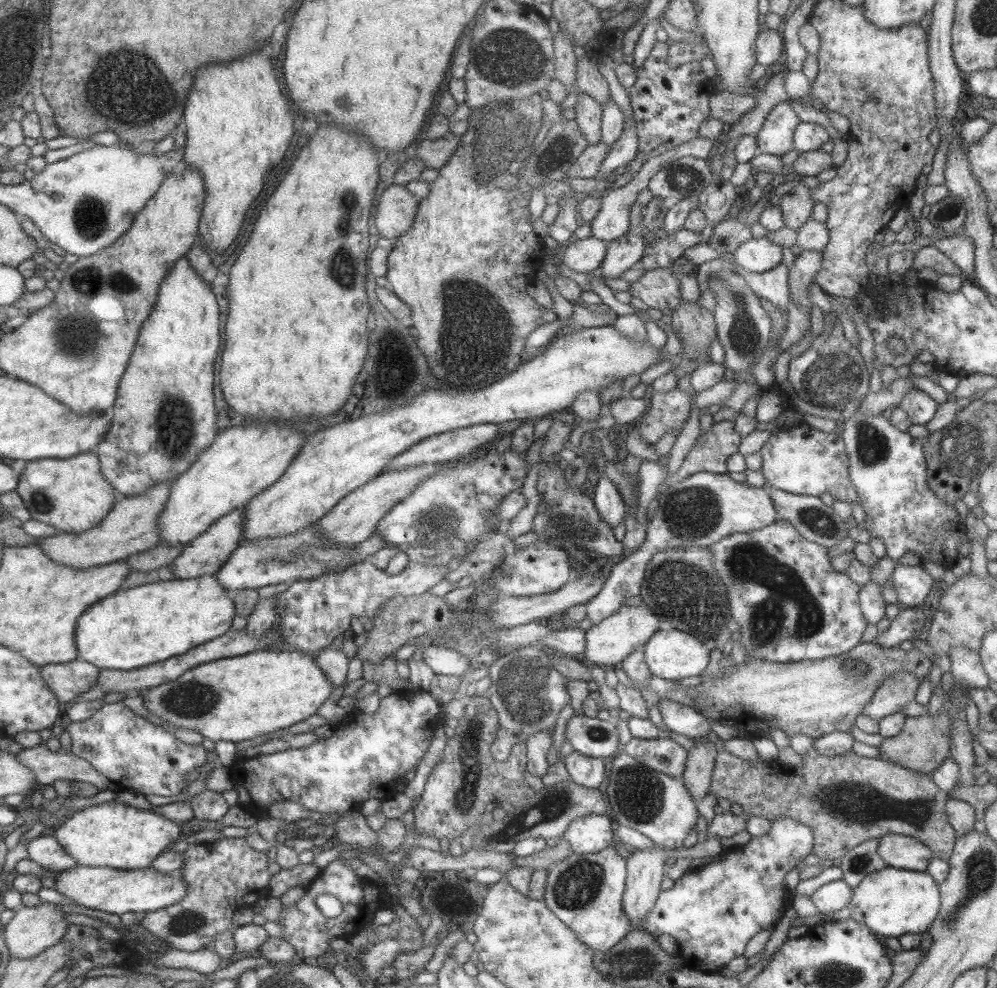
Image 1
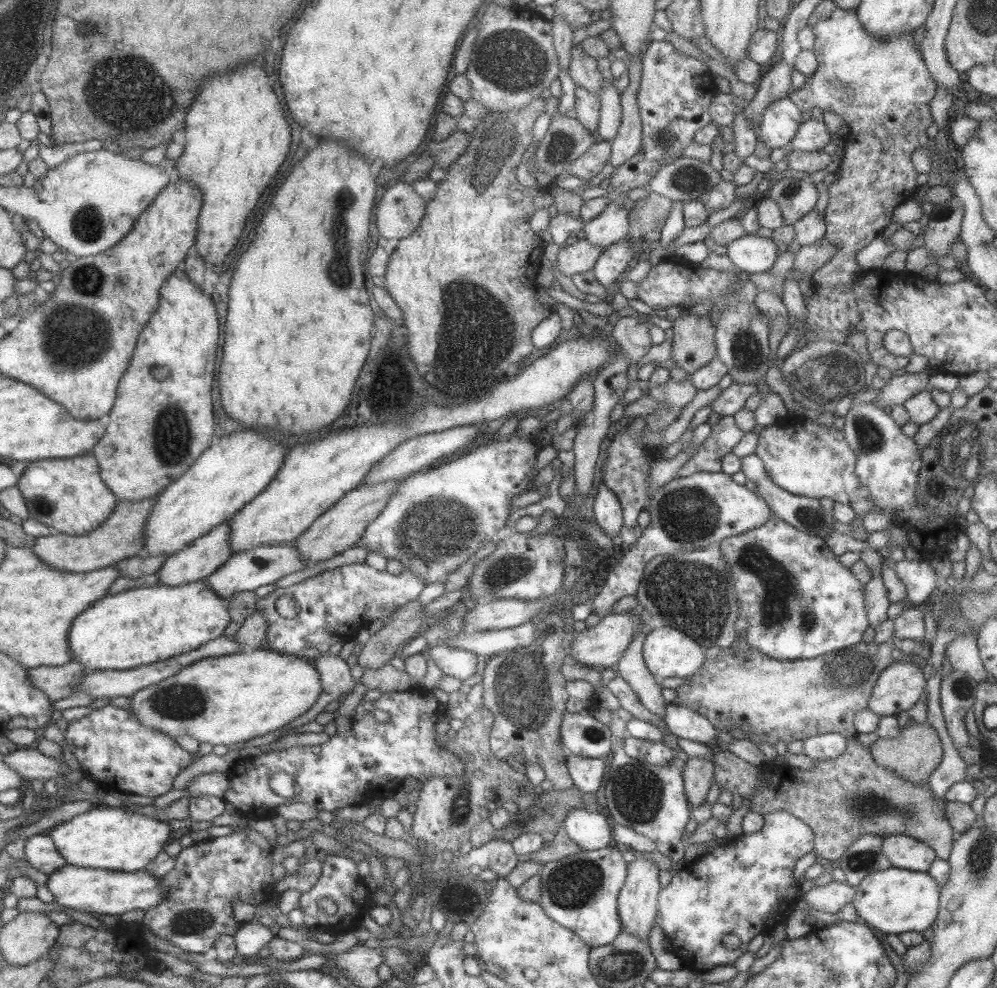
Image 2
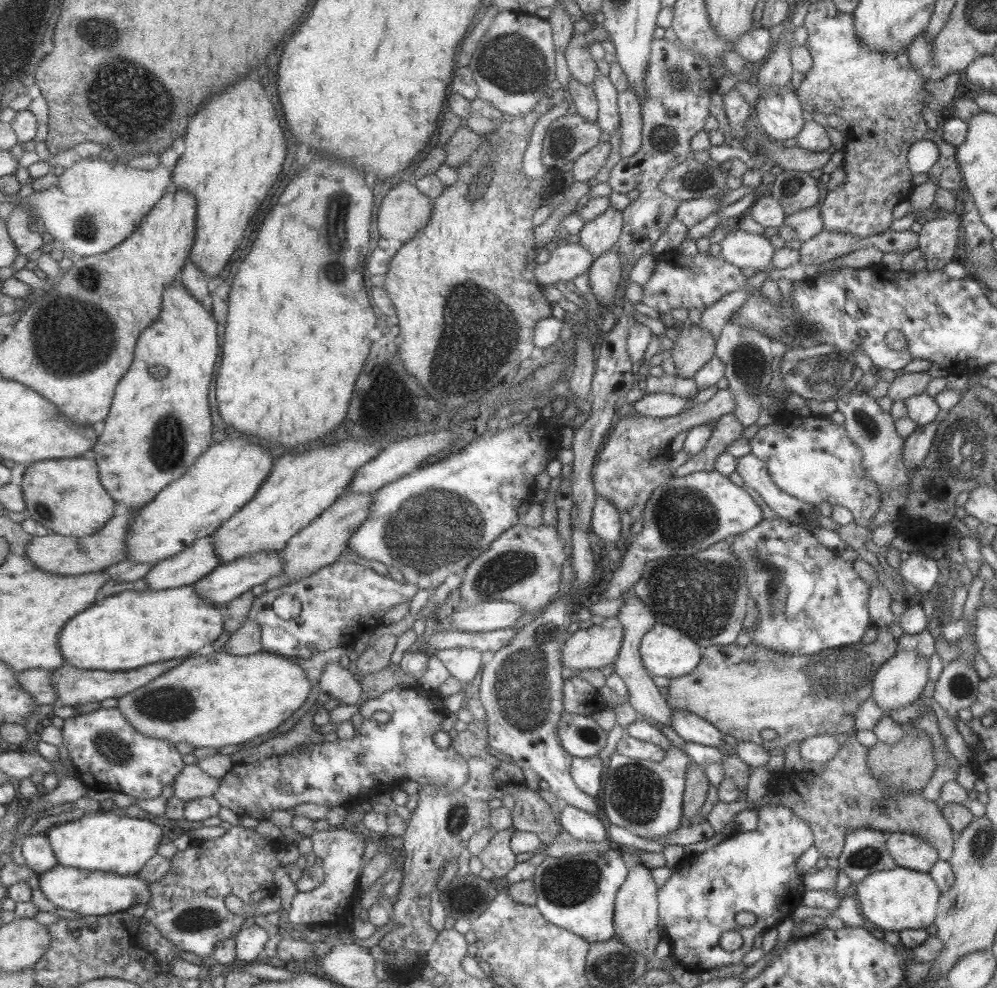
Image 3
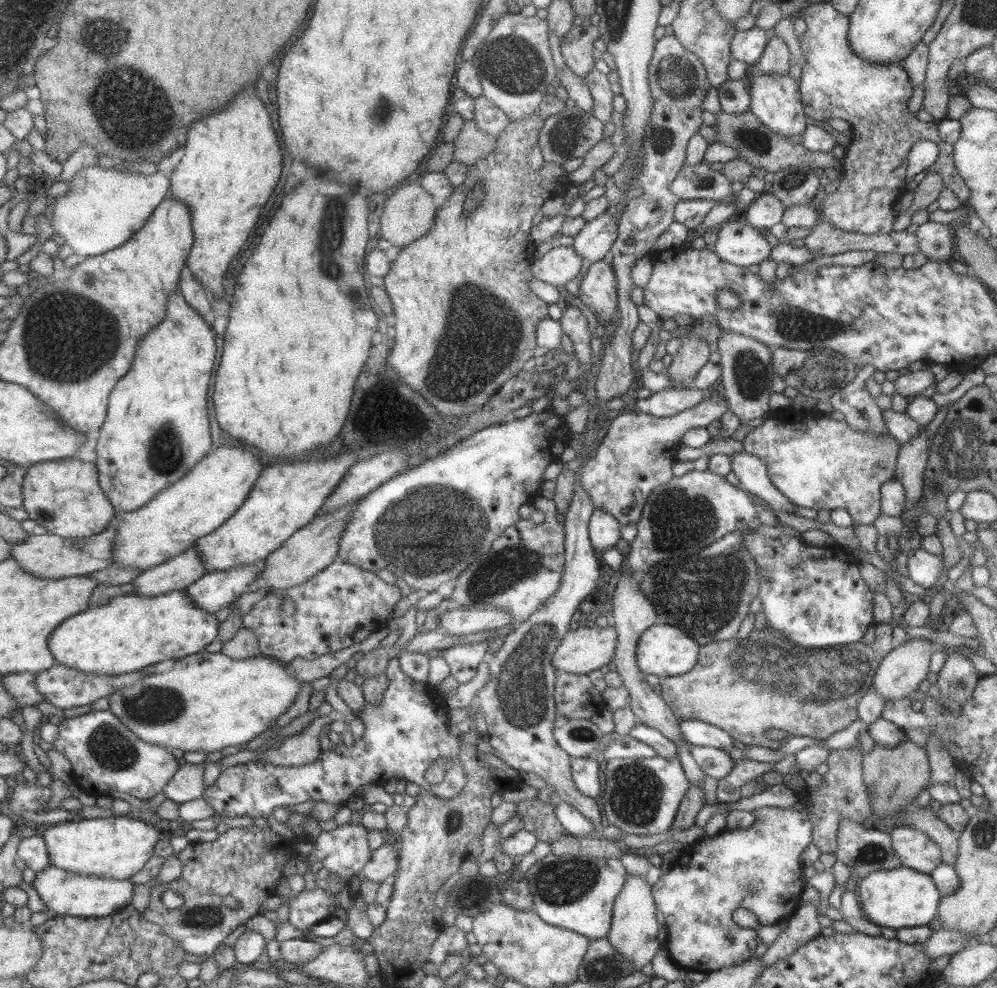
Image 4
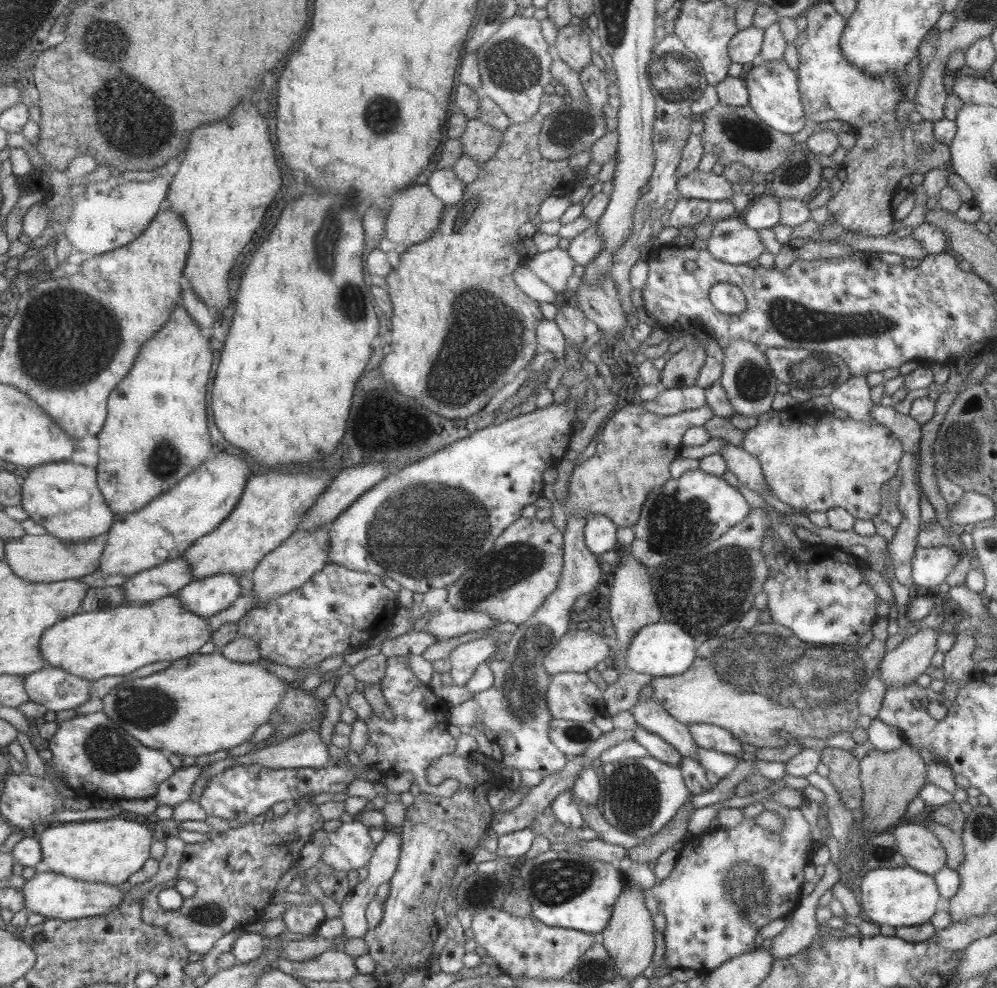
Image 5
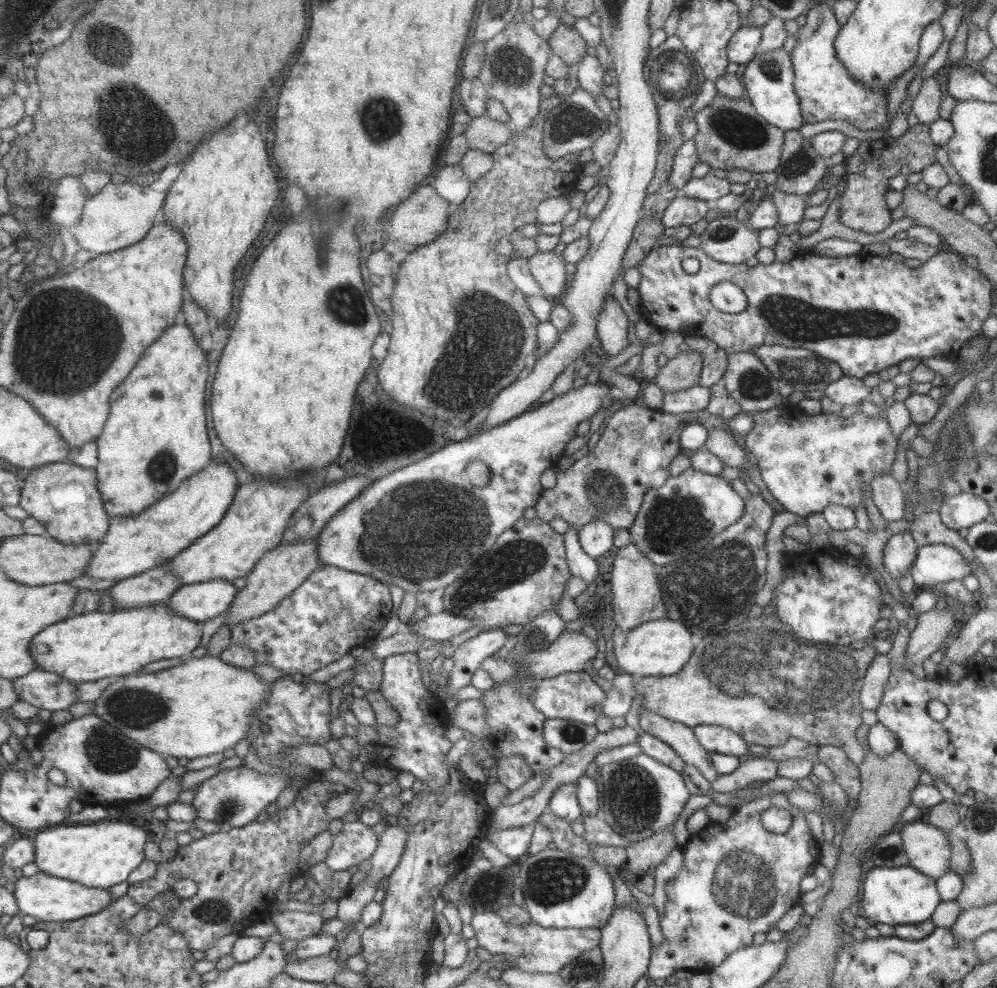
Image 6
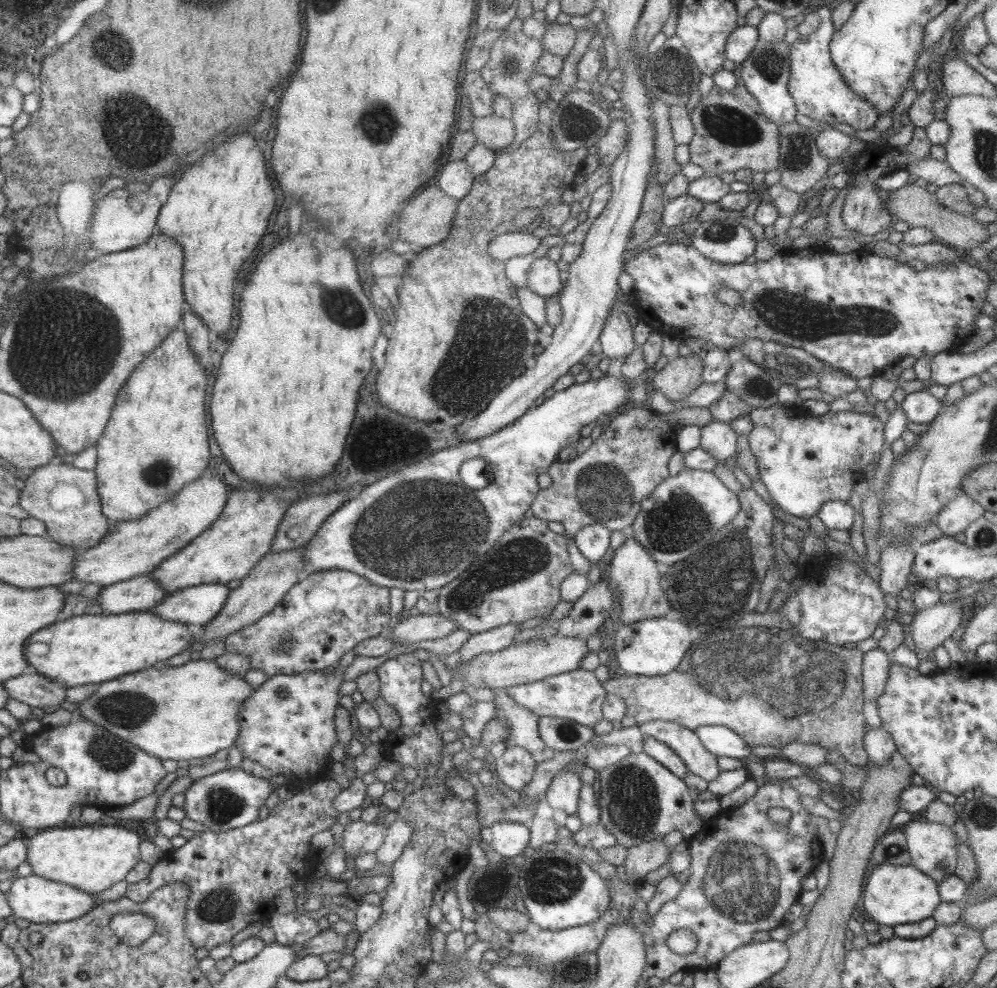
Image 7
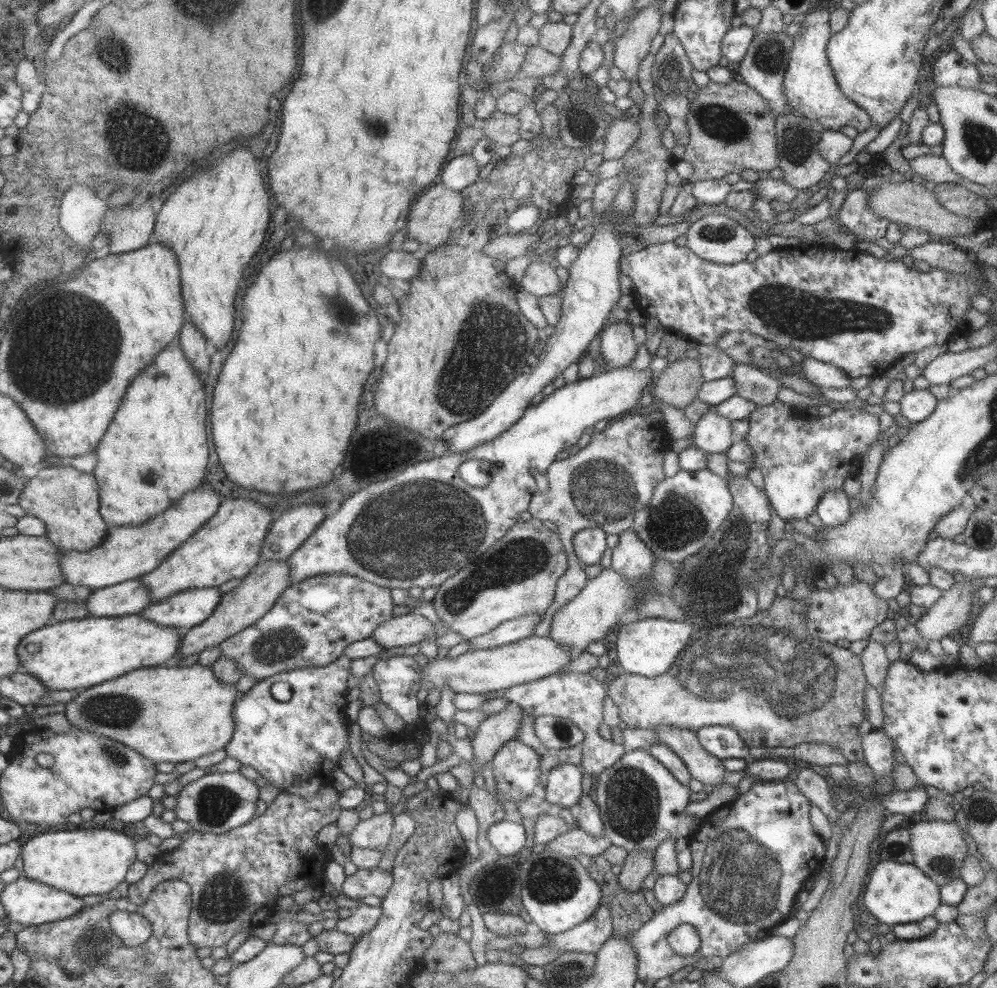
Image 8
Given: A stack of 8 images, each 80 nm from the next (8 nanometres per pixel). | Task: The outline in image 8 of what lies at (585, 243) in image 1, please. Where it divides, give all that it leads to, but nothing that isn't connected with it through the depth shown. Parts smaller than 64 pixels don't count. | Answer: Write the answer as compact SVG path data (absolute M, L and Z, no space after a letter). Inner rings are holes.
M531 261L527 265L527 271L520 280L518 286L533 294L533 296L545 296L557 294L562 288L560 278L555 274L554 268L546 261Z

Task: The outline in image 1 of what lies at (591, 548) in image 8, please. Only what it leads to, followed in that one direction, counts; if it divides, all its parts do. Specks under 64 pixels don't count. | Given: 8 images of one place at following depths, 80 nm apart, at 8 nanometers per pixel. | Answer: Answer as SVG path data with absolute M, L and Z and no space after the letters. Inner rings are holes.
M601 478L597 481L592 500L599 519L609 527L616 527L624 519L626 505L615 484L609 479Z

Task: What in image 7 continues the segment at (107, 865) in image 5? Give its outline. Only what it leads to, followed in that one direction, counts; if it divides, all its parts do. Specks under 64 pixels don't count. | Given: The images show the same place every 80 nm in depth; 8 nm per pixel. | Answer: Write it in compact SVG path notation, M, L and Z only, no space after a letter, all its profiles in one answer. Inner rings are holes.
M108 821L87 824L79 828L53 828L53 830L39 830L28 843L28 864L32 867L32 874L55 880L61 884L69 884L85 892L103 892L113 884L126 880L129 872L141 862L141 836L138 832L124 827L110 824Z

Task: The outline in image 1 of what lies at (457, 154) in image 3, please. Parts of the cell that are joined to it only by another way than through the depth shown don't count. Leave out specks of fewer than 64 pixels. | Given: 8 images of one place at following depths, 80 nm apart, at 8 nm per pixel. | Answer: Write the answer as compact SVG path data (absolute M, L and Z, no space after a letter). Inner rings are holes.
M449 132L437 140L425 139L417 145L415 157L422 160L427 168L441 168L449 157L457 150L460 143L459 136L453 136Z

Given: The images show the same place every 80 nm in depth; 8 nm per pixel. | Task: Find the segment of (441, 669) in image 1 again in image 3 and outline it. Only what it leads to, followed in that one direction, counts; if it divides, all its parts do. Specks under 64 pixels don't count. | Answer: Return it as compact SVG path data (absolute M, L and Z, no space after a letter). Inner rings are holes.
M469 647L447 648L433 651L433 655L443 662L449 674L464 685L482 668L481 651Z

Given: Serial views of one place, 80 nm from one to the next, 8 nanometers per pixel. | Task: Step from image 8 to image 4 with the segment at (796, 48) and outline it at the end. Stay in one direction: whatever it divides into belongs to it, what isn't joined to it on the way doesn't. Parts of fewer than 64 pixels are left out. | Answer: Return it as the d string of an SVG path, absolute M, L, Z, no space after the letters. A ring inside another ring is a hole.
M829 2L807 5L799 16L806 22L806 32L803 32L798 38L799 48L805 57L805 62L800 66L801 78L798 85L804 115L813 122L828 118L842 118L848 122L851 129L850 142L845 147L846 152L842 160L842 177L834 192L822 196L823 203L819 207L819 214L823 215L830 225L845 232L862 235L889 234L896 217L893 203L897 203L898 198L912 186L904 179L905 168L908 165L907 153L915 142L926 139L938 147L938 158L925 168L926 173L939 173L939 176L942 176L944 187L953 191L957 200L960 200L961 203L968 200L970 190L955 168L952 159L953 146L939 139L936 122L925 123L907 110L907 100L911 96L913 86L903 70L902 64L875 65L875 63L867 63L863 59L859 59L857 55L853 55L847 45L849 18L837 13Z

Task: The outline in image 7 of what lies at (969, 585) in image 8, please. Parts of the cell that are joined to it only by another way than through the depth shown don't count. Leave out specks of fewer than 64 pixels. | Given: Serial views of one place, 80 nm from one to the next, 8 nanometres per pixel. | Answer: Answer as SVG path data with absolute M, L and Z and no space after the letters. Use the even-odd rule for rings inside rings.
M957 599L947 603L937 602L929 608L917 610L910 623L915 650L919 648L930 653L943 640L950 638L961 625L962 610Z

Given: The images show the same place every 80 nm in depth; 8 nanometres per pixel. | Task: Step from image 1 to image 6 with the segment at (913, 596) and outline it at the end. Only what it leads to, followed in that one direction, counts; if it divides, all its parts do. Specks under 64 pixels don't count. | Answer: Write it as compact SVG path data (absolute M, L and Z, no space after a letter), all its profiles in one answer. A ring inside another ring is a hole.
M929 544L918 548L909 571L915 588L922 589L939 582L961 580L971 573L971 566L953 546Z

